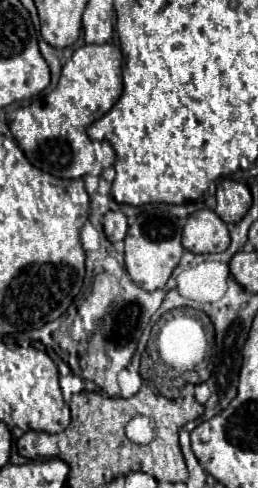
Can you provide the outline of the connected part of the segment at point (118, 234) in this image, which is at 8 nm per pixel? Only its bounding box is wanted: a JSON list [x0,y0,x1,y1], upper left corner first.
[104,212,128,242]

